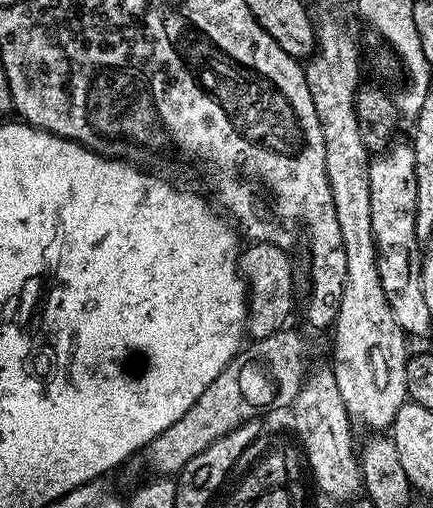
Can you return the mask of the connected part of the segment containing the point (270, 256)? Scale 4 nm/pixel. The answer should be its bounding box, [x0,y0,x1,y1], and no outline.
[239,243,295,340]

